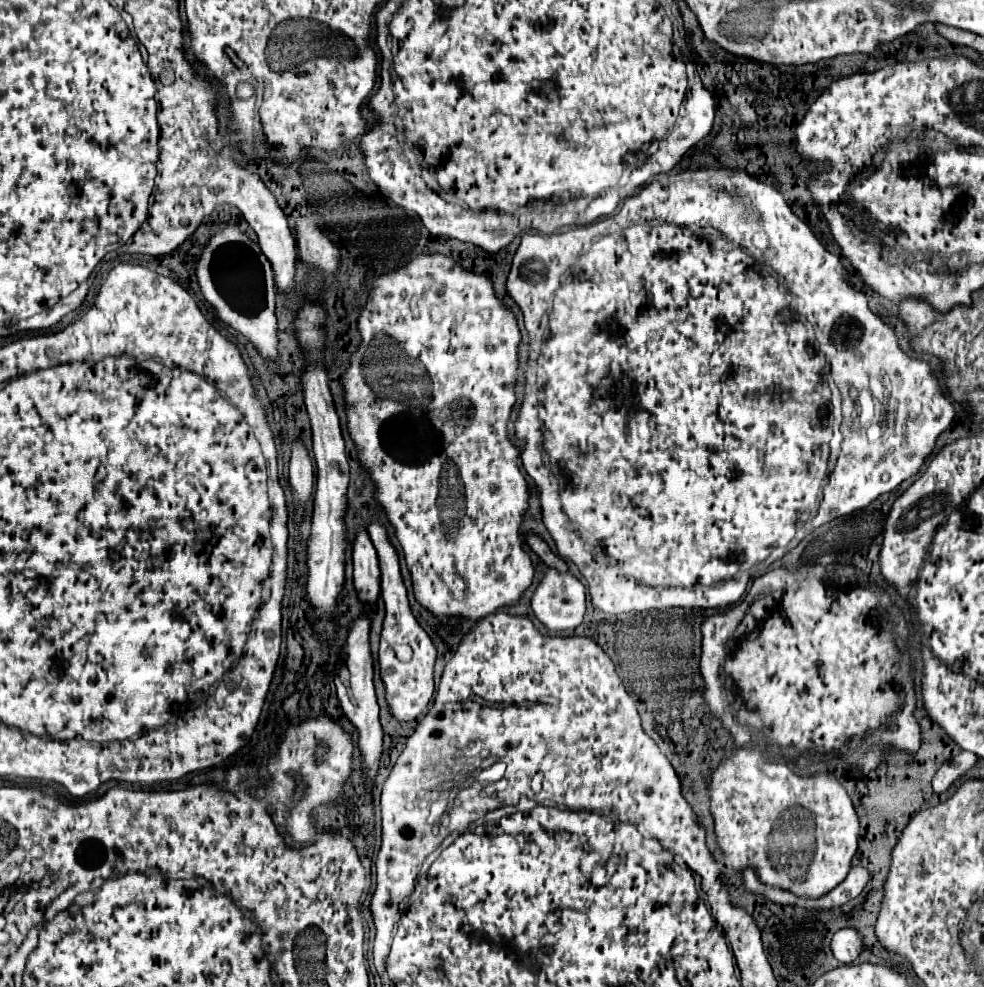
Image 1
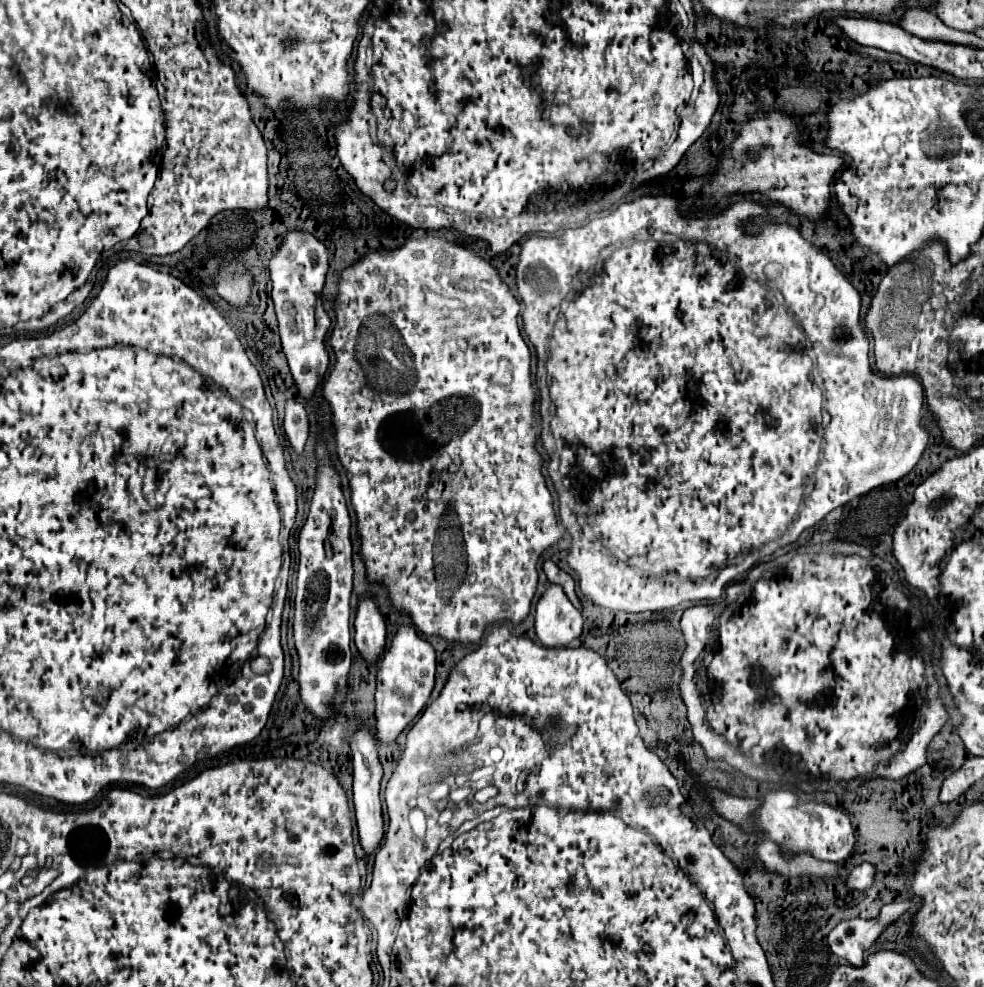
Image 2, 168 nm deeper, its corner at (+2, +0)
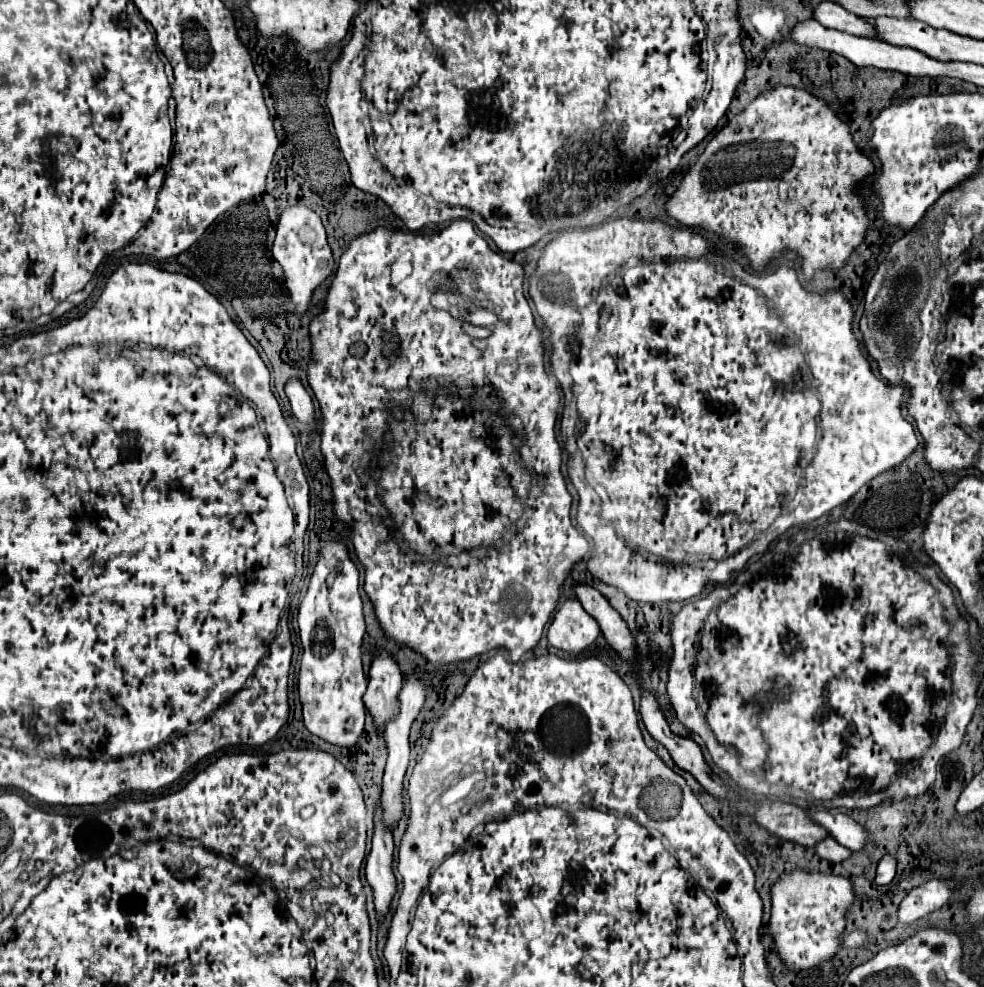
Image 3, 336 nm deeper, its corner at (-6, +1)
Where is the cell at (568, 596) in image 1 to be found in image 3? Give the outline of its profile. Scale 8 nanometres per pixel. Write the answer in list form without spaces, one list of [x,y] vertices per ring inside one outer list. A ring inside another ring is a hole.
[[[566,599],[552,617],[548,641],[566,653],[582,653],[600,635],[598,623],[584,611],[578,599]]]

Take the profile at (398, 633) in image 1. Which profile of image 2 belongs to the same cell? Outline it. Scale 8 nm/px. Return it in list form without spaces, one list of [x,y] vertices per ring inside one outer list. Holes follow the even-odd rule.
[[[400,628],[394,636],[390,648],[386,648],[380,660],[378,688],[376,688],[376,740],[382,744],[392,744],[398,734],[418,716],[418,712],[428,702],[434,688],[436,654],[434,648],[422,640],[414,628]]]

